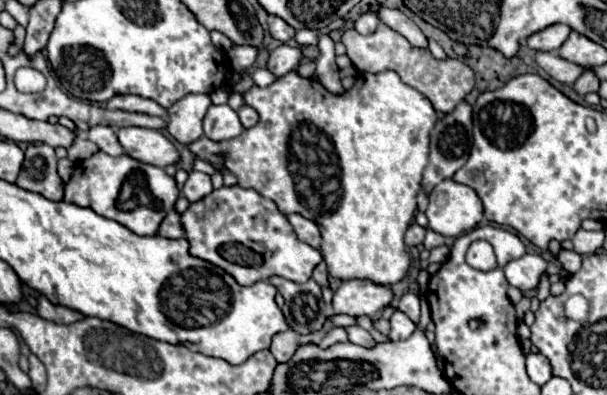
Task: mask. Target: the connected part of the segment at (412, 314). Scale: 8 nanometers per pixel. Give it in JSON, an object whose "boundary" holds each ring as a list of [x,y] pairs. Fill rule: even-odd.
{"boundary":[[[406,293],[406,295],[400,299],[398,309],[400,309],[402,313],[406,313],[406,315],[418,325],[418,321],[420,321],[420,303],[418,303],[418,297],[416,297],[416,295]]]}

